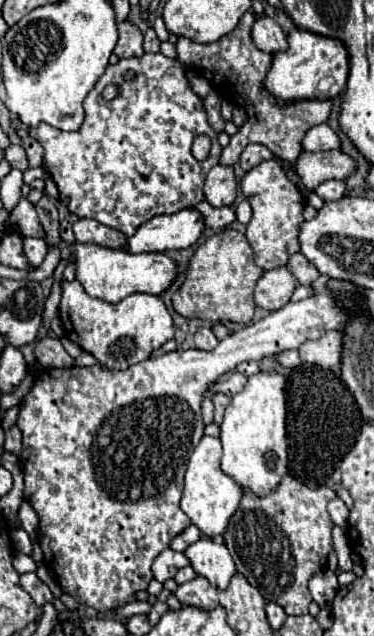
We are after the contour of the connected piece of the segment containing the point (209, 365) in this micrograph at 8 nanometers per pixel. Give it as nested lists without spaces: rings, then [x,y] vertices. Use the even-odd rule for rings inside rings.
[[[332,293],[326,295],[312,295],[296,303],[286,303],[282,309],[272,311],[268,317],[260,319],[258,323],[252,323],[248,327],[242,327],[234,333],[230,333],[226,339],[218,343],[216,349],[212,351],[202,351],[202,349],[176,349],[172,353],[164,355],[152,355],[146,361],[140,361],[126,371],[110,371],[104,365],[92,365],[92,367],[68,367],[68,369],[46,369],[36,381],[30,393],[24,399],[24,407],[20,409],[18,415],[18,429],[22,431],[22,453],[20,453],[20,463],[24,467],[24,499],[34,507],[38,519],[40,519],[40,547],[44,553],[44,565],[56,575],[58,585],[62,587],[64,593],[74,597],[78,603],[88,605],[96,609],[98,613],[114,613],[118,607],[134,601],[136,591],[142,591],[148,587],[152,581],[152,561],[160,555],[160,551],[170,547],[170,541],[182,533],[188,525],[190,519],[184,515],[180,509],[180,495],[182,495],[182,485],[184,485],[184,471],[188,465],[188,457],[194,451],[194,447],[200,443],[204,435],[204,423],[200,415],[200,403],[206,391],[206,385],[210,381],[216,381],[222,373],[236,369],[238,363],[242,361],[260,361],[262,357],[276,355],[284,349],[298,349],[304,339],[316,339],[316,335],[324,335],[324,331],[340,331],[344,323],[348,321],[348,311],[340,311],[332,303]]]

